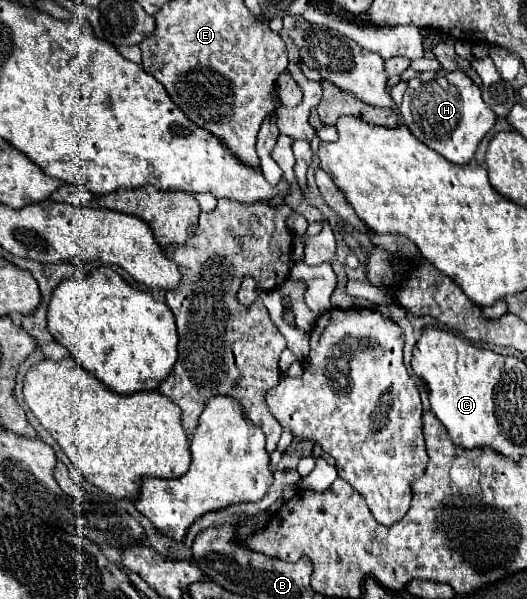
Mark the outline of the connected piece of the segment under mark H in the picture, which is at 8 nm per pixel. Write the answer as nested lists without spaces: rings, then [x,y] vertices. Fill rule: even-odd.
[[[461,70],[423,72],[407,80],[407,90],[399,106],[403,124],[431,150],[453,164],[469,164],[483,136],[493,128],[497,116],[483,102],[481,88]]]

